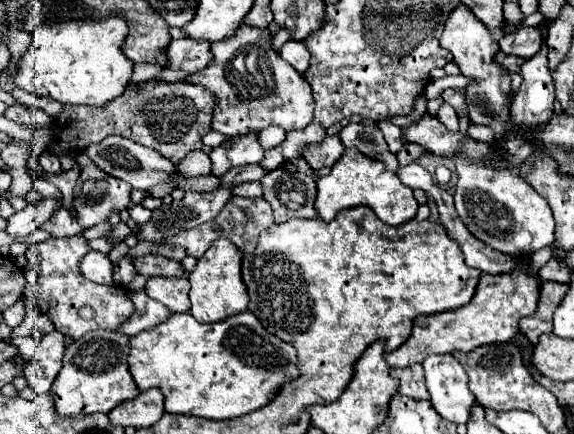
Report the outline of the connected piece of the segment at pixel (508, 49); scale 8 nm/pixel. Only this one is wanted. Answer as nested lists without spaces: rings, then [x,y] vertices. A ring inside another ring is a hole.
[[[520,27],[508,35],[504,35],[498,45],[506,55],[516,55],[522,59],[530,59],[538,53],[542,35],[538,35],[538,27]]]

